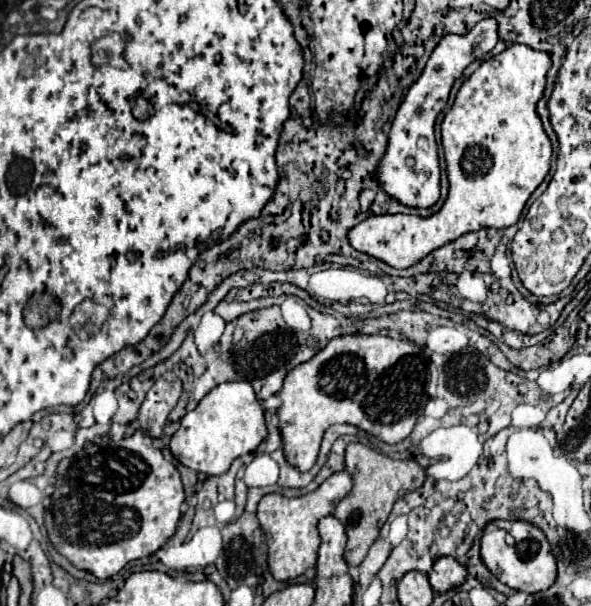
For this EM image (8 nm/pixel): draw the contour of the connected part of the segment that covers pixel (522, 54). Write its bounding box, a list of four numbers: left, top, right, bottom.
[348,44,552,268]

